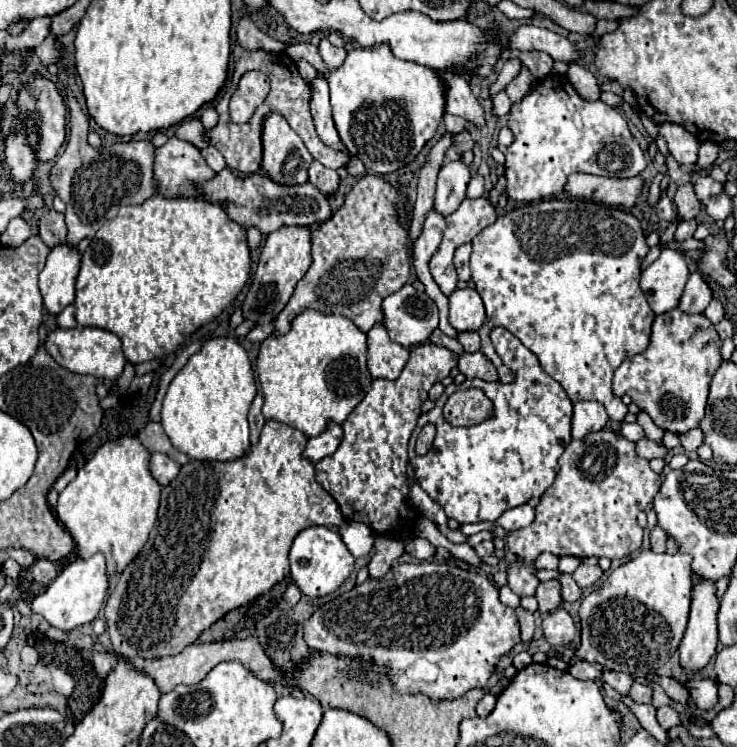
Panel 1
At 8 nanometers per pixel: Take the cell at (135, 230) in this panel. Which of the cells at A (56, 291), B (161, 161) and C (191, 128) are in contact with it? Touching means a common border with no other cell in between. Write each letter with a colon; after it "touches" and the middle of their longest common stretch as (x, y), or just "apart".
A: touches (76, 279)
B: touches (178, 196)
C: apart

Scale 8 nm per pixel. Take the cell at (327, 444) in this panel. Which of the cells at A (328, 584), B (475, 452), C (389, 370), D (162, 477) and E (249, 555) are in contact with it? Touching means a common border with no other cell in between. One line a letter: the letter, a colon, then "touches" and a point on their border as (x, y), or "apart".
A: apart
B: apart
C: apart
D: apart
E: touches (304, 456)

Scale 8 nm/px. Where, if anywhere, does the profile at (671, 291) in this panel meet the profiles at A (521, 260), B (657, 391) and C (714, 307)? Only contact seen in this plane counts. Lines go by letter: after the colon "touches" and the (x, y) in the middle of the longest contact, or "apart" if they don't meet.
A: touches (644, 295)
B: touches (666, 311)
C: apart

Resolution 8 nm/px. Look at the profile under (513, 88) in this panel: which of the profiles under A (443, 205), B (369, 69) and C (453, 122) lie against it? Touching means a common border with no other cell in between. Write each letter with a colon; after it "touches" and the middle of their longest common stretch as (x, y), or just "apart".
A: apart
B: apart
C: apart

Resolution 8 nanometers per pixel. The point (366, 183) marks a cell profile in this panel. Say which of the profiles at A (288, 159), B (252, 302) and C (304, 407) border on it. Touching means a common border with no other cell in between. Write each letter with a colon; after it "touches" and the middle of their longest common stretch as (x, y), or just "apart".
A: apart
B: touches (300, 279)
C: touches (324, 314)

